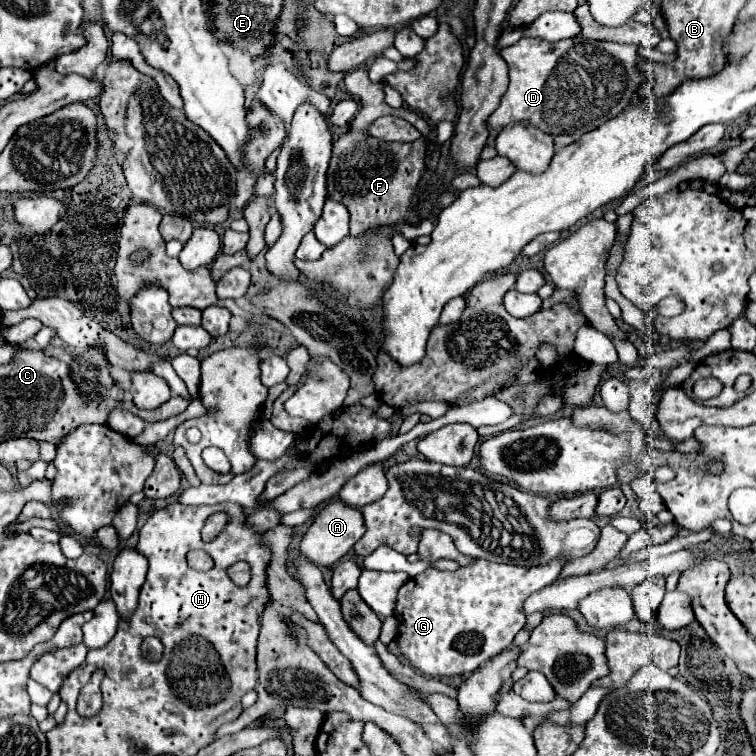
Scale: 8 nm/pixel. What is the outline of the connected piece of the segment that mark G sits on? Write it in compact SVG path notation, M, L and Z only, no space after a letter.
M477 560L473 566L455 572L425 570L409 578L397 596L395 618L403 624L397 630L395 644L409 664L433 678L451 678L471 674L489 658L505 650L515 634L525 626L521 604L525 596L557 580L565 560L553 560L541 568L521 568Z

